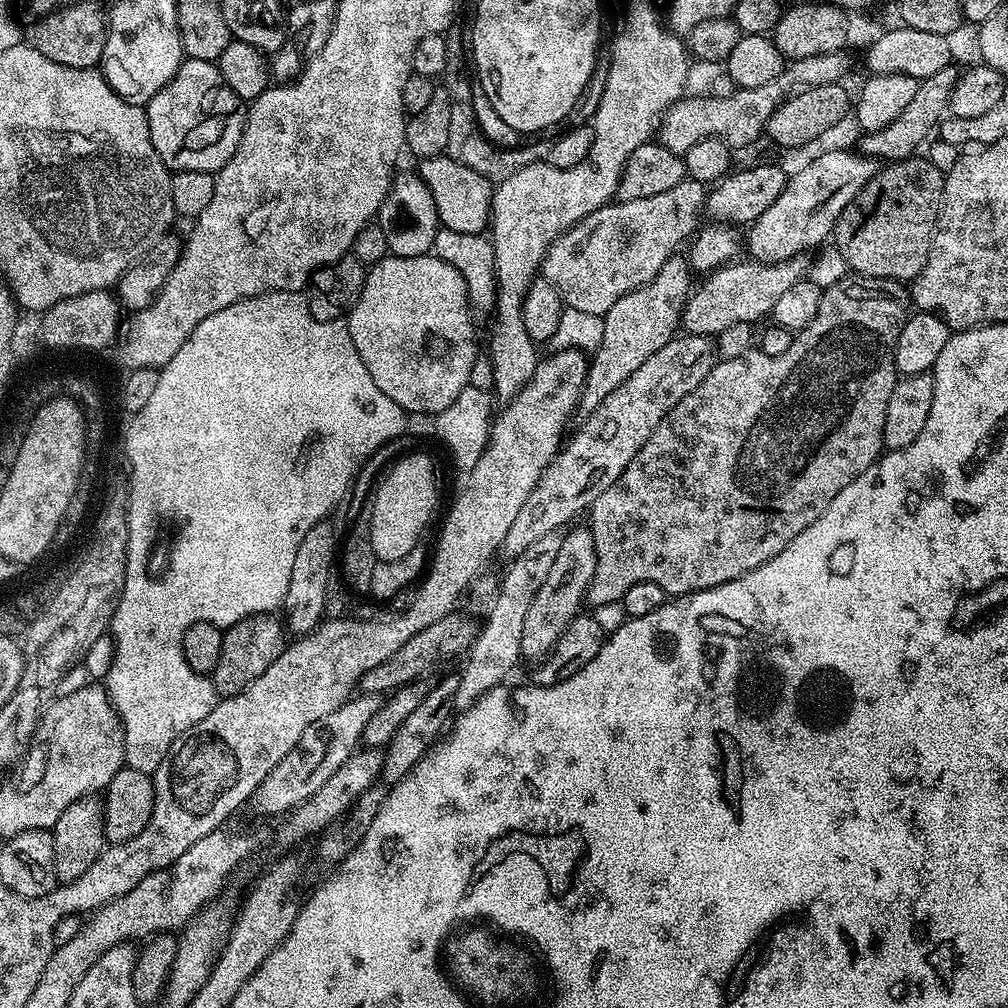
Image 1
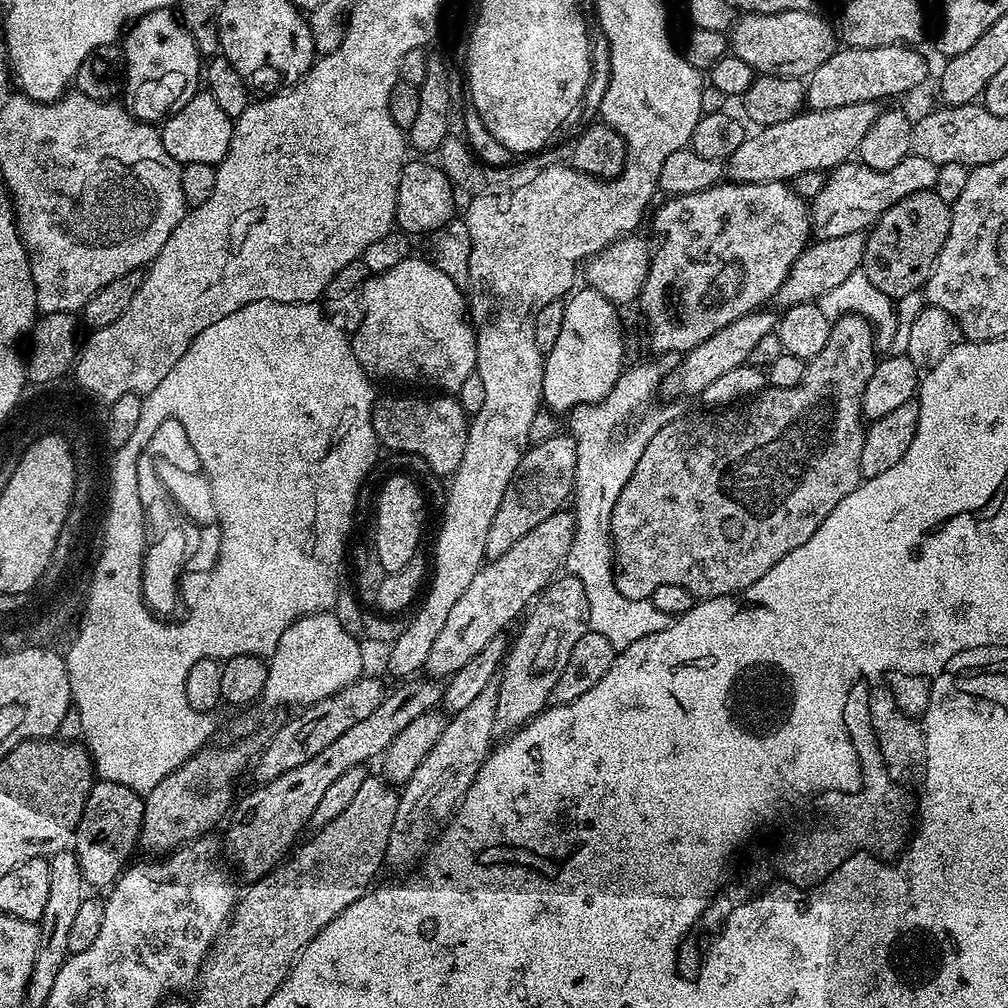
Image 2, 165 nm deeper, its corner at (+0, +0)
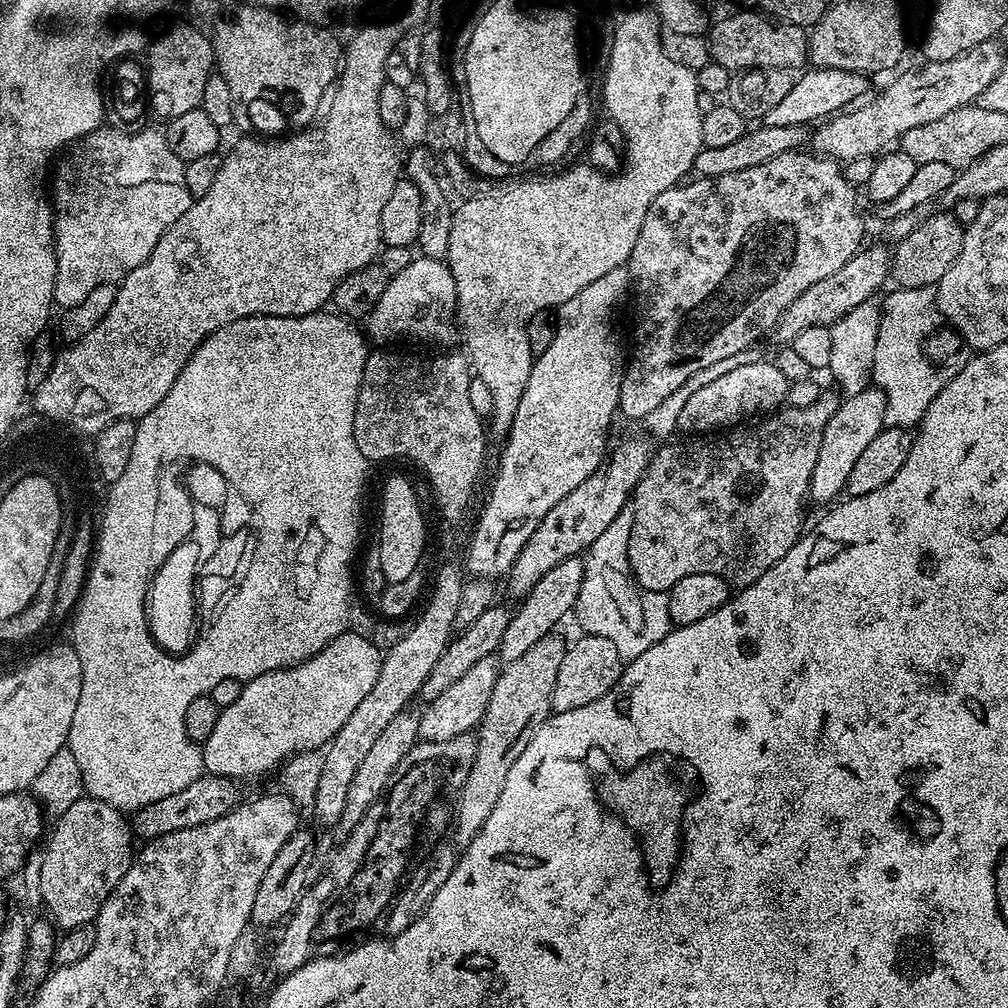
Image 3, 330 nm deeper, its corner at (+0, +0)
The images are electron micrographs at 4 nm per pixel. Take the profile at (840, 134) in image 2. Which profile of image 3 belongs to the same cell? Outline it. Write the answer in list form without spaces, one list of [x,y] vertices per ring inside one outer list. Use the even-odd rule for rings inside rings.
[[[990,39],[958,58],[924,62],[921,68],[902,73],[893,84],[881,90],[877,100],[854,112],[846,110],[837,113],[821,123],[813,138],[811,135],[811,147],[819,155],[826,155],[838,162],[875,157],[895,145],[892,144],[895,140],[897,143],[907,132],[914,130],[914,126],[926,126],[926,122],[935,122],[945,114],[976,102],[1006,63],[1004,52],[996,43],[995,39]]]

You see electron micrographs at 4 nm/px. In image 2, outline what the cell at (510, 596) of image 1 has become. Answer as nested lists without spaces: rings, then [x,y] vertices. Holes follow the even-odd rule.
[[[495,683],[486,686],[486,690],[482,690],[482,694],[478,694],[478,698],[466,706],[466,710],[451,713],[430,754],[422,758],[418,770],[414,770],[414,774],[410,774],[408,781],[399,789],[400,801],[384,855],[384,863],[389,869],[392,867],[394,871],[404,873],[415,869],[442,826],[451,820],[452,813],[464,801],[465,794],[476,780],[478,770],[494,747],[492,735],[498,732],[496,692]]]

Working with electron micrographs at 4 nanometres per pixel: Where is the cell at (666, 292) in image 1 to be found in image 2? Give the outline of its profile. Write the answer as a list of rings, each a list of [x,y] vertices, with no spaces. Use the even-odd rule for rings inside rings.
[[[548,436],[531,445],[520,460],[520,469],[516,479],[506,494],[502,494],[502,506],[498,514],[490,521],[490,530],[486,534],[484,554],[488,560],[494,560],[506,553],[516,542],[539,526],[546,518],[565,507],[576,487],[576,437]]]

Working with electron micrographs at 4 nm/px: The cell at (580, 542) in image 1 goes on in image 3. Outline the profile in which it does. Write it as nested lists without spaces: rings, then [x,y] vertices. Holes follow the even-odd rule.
[[[575,611],[562,614],[550,634],[540,638],[521,658],[501,667],[487,704],[487,712],[478,725],[475,760],[467,769],[458,812],[454,814],[454,832],[456,828],[456,836],[461,845],[468,844],[485,825],[490,811],[501,797],[510,767],[514,766],[518,754],[523,752],[533,734],[551,715],[558,669],[568,653],[568,645],[583,634]]]

